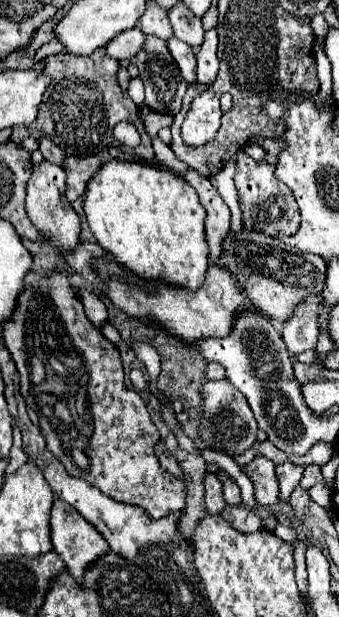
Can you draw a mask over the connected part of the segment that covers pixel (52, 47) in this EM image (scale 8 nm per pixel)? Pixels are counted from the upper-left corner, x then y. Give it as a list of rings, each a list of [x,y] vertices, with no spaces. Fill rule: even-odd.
[[[53,39],[53,41],[45,43],[45,45],[35,53],[35,61],[41,61],[41,59],[45,59],[45,57],[51,55],[51,53],[65,53],[65,47],[63,47],[57,39]]]

